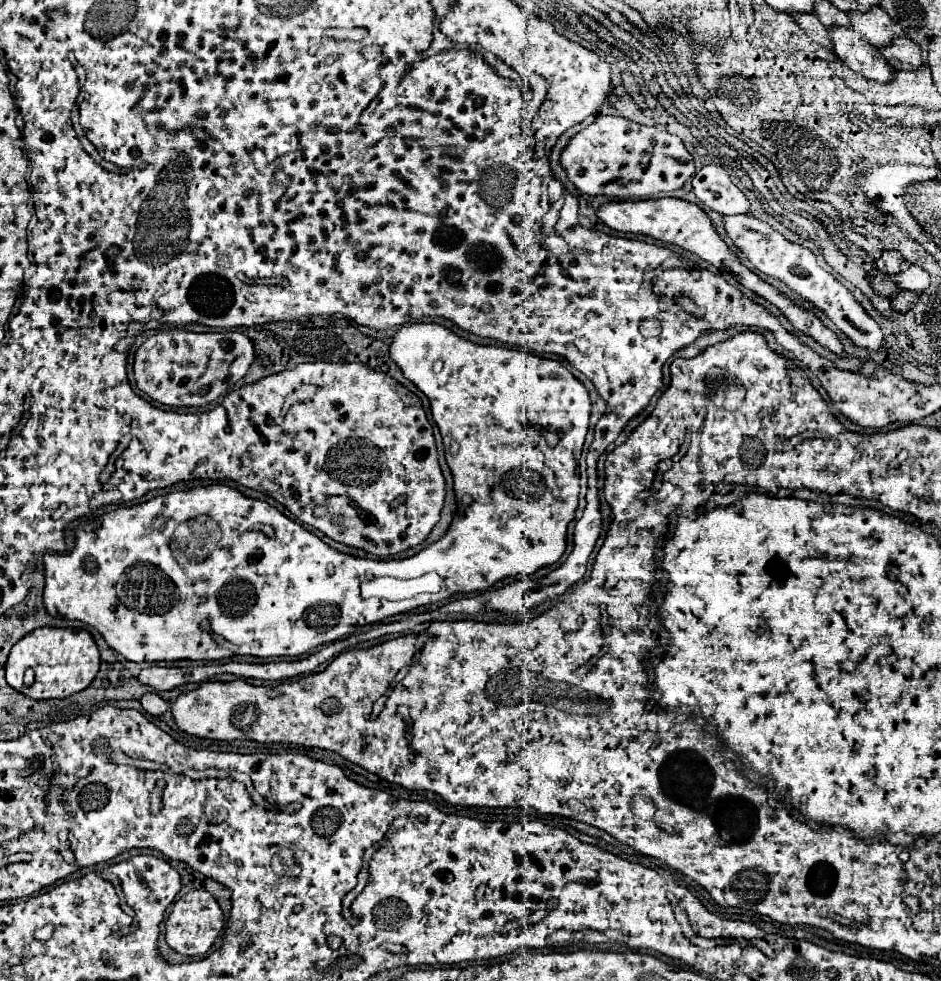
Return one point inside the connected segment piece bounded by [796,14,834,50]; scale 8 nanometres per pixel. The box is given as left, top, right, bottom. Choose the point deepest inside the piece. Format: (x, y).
(809, 23)

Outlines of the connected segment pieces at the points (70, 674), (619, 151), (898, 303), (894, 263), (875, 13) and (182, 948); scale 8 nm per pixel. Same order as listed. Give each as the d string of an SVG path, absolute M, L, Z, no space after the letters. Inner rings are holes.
M36 628L12 646L6 662L6 680L14 690L22 692L28 698L48 700L48 698L66 698L88 688L98 670L100 670L100 652L88 630ZM28 668L34 670L32 686L24 686L22 682L24 672Z
M596 116L596 122L578 132L560 154L560 166L568 174L574 186L580 186L584 194L608 196L612 200L644 200L662 192L682 188L682 184L694 174L694 162L682 140L662 128L648 128L644 124L618 118L618 116Z
M902 290L898 296L894 296L894 298L892 298L892 308L896 308L898 312L908 312L910 308L914 308L914 306L916 306L918 298L920 298L920 296L912 294L910 290Z
M886 250L886 252L882 252L882 256L876 260L876 268L878 268L880 272L890 274L890 276L902 272L902 264L904 264L904 258L902 258L902 254L900 254L898 250Z
M874 6L866 14L850 14L852 24L850 28L860 32L872 46L886 48L894 40L894 22L892 18L880 8Z
M192 890L174 904L174 908L168 916L166 942L178 954L198 956L198 954L206 954L210 950L214 940L222 934L222 928L224 928L224 916L222 916L222 910L220 910L218 902L214 900L214 896L206 890Z

